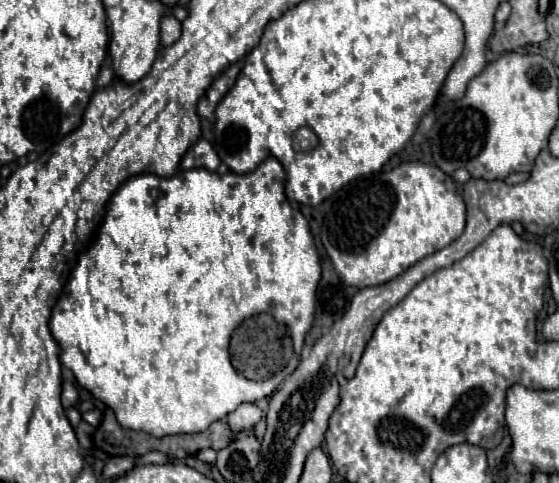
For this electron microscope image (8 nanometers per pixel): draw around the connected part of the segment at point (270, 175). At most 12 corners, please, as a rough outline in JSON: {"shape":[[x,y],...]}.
{"shape":[[274,156],[138,174],[52,310],[156,438],[270,396],[320,258]]}

